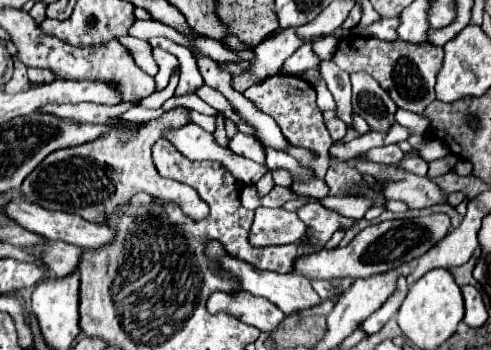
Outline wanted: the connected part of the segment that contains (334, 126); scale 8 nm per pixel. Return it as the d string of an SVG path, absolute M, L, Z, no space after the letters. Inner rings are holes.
M340 118L324 120L324 124L326 124L326 128L328 128L328 132L330 132L330 138L332 138L334 142L340 142L340 140L346 136L348 126L346 126L344 122L340 122Z

